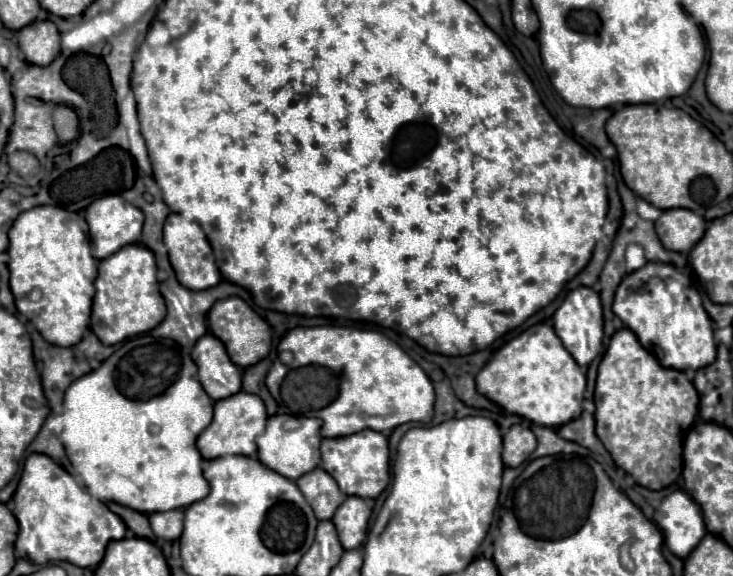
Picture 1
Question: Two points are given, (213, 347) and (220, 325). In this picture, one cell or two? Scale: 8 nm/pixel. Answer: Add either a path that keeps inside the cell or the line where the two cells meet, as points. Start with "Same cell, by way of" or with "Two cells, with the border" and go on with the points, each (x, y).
Two cells, with the border (209, 332), (213, 333), (223, 342), (233, 364), (242, 369)

